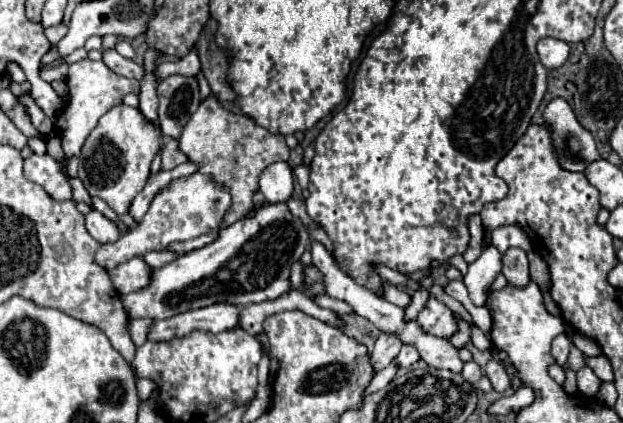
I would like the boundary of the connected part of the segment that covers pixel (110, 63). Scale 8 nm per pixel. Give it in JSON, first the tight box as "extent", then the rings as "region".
{"extent":[102,50,144,80],"region":[[[106,50],[102,62],[104,62],[112,72],[116,72],[118,76],[136,78],[136,80],[140,80],[140,78],[144,76],[144,68],[142,68],[140,64],[136,64],[134,60],[128,60],[128,58],[124,58],[124,56],[120,56],[116,50]]]}

